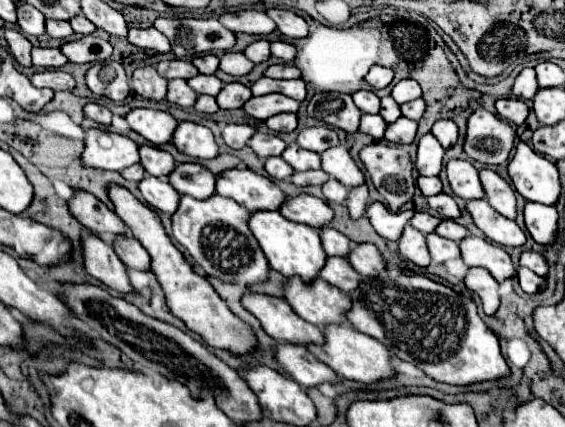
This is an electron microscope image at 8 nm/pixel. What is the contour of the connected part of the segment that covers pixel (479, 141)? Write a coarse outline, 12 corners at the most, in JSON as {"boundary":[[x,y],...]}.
{"boundary":[[479,108],[463,148],[497,166],[515,148],[511,124]]}

